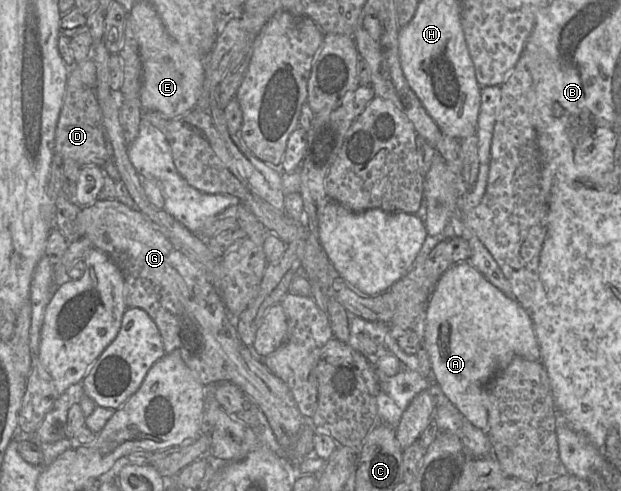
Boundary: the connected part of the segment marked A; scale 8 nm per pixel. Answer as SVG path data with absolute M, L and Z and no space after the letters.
M468 261L452 264L438 279L425 309L422 347L428 353L434 381L457 410L475 427L485 430L488 410L483 401L485 386L517 356L540 361L540 349L527 311L493 286Z

